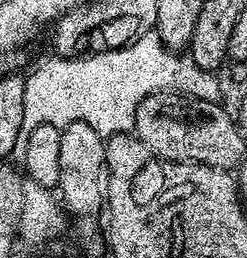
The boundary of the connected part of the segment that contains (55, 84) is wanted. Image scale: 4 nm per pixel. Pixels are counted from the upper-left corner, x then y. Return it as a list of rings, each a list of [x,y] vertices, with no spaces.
[[[150,33],[140,36],[127,47],[116,48],[115,51],[98,51],[95,55],[86,53],[72,59],[50,57],[47,63],[40,64],[31,75],[25,76],[23,132],[29,133],[45,123],[59,129],[67,127],[69,123],[87,123],[104,137],[120,135],[133,128],[134,114],[141,99],[163,89],[174,89],[170,87],[179,87],[183,96],[201,102],[217,102],[220,95],[220,85],[215,79],[217,76],[213,72],[200,69],[188,55],[182,59],[177,59],[174,55],[177,54],[171,53],[157,34]]]

